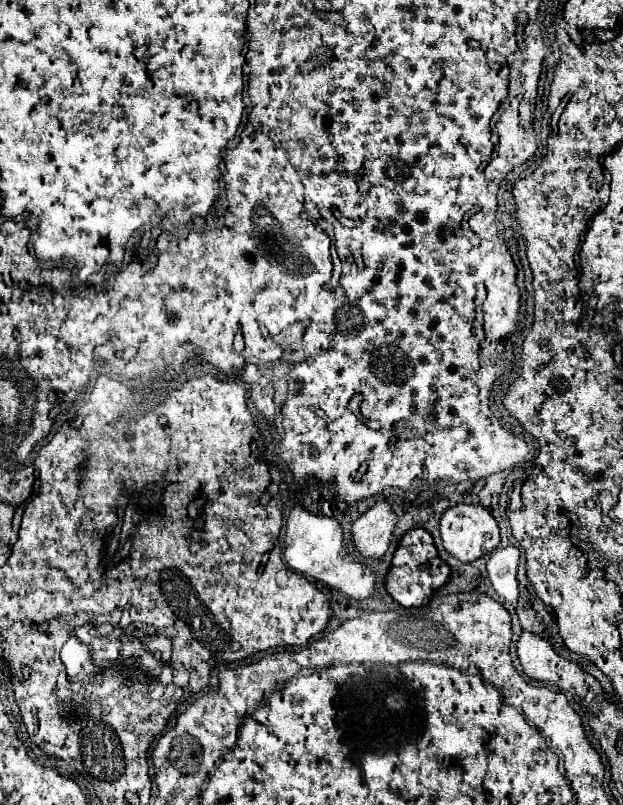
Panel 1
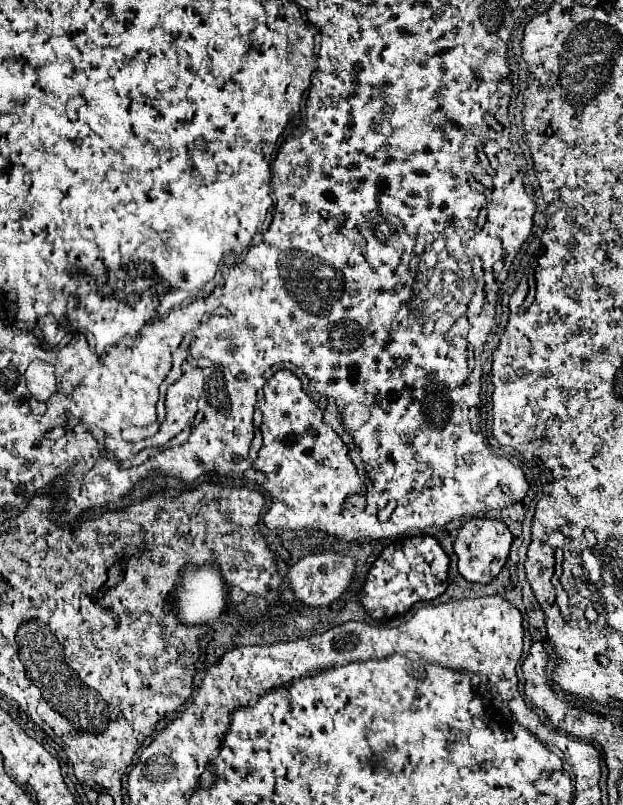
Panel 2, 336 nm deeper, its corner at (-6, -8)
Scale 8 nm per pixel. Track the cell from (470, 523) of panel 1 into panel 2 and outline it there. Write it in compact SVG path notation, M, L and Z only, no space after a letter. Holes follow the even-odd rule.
M480 517L468 519L462 525L462 529L458 531L456 541L454 541L454 551L458 555L460 575L472 583L490 583L504 567L504 563L508 559L510 545L512 545L512 535L502 521L480 519Z

